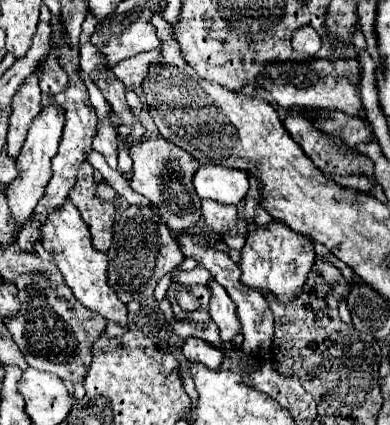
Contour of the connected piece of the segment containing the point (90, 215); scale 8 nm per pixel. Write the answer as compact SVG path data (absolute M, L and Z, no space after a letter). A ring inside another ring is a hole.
M85 162L79 168L77 182L69 192L69 200L83 216L83 222L89 226L93 248L99 252L107 252L107 248L111 246L111 236L113 236L115 206L111 202L97 198L95 180L93 180L89 162Z

